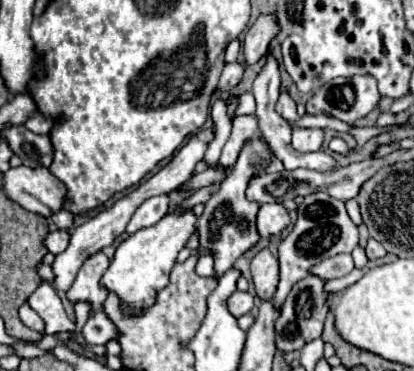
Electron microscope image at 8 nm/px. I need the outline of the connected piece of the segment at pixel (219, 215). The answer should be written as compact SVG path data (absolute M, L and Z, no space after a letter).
M258 135L252 137L244 145L244 149L242 149L234 169L230 171L230 175L220 183L220 191L208 199L202 215L198 217L200 247L212 251L214 261L216 261L214 269L216 269L218 277L224 271L228 271L236 263L238 257L242 257L246 251L250 251L260 241L260 235L256 229L256 213L258 213L260 205L244 199L244 191L246 191L248 181L254 175L258 175L260 171L264 171L264 167L268 163L270 163L270 149L264 145L262 139L258 139Z

